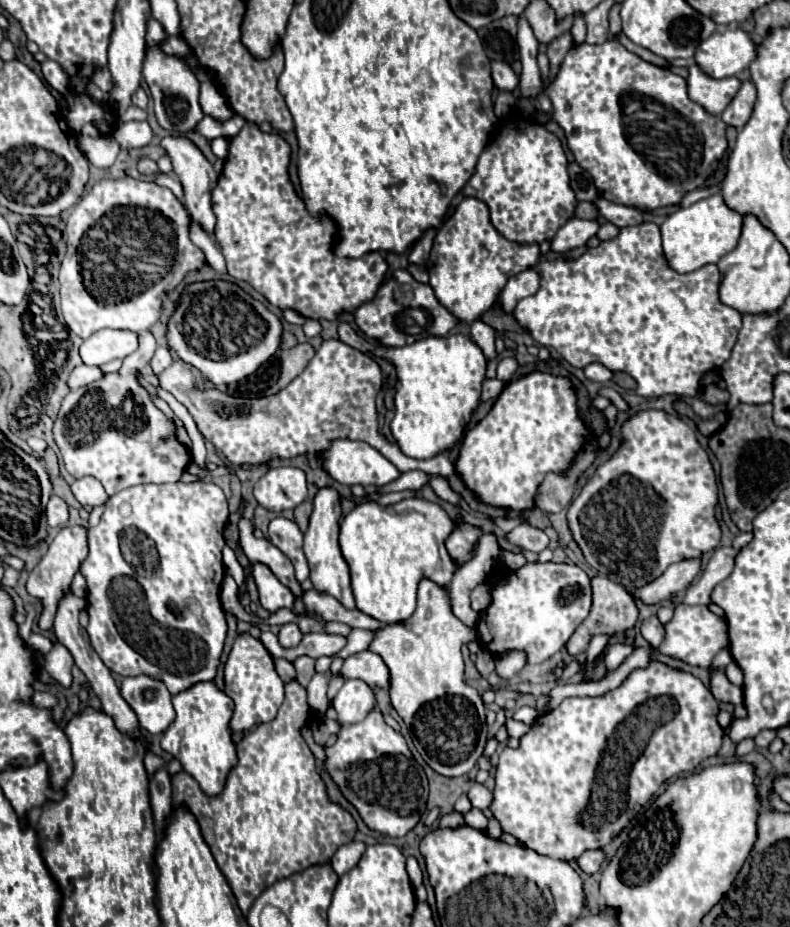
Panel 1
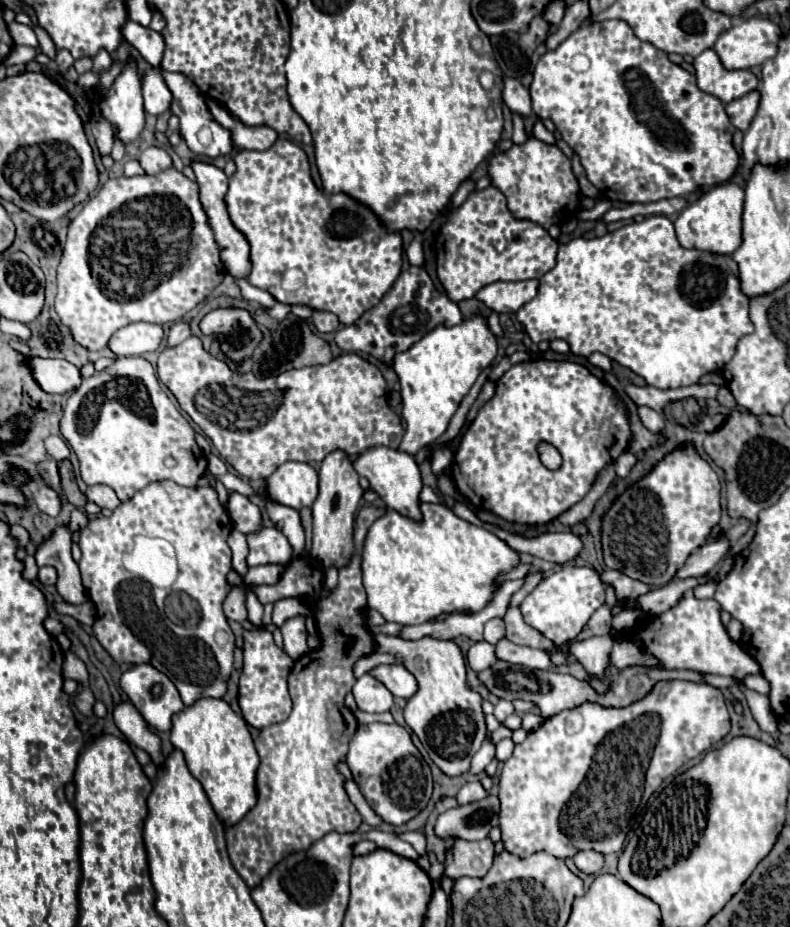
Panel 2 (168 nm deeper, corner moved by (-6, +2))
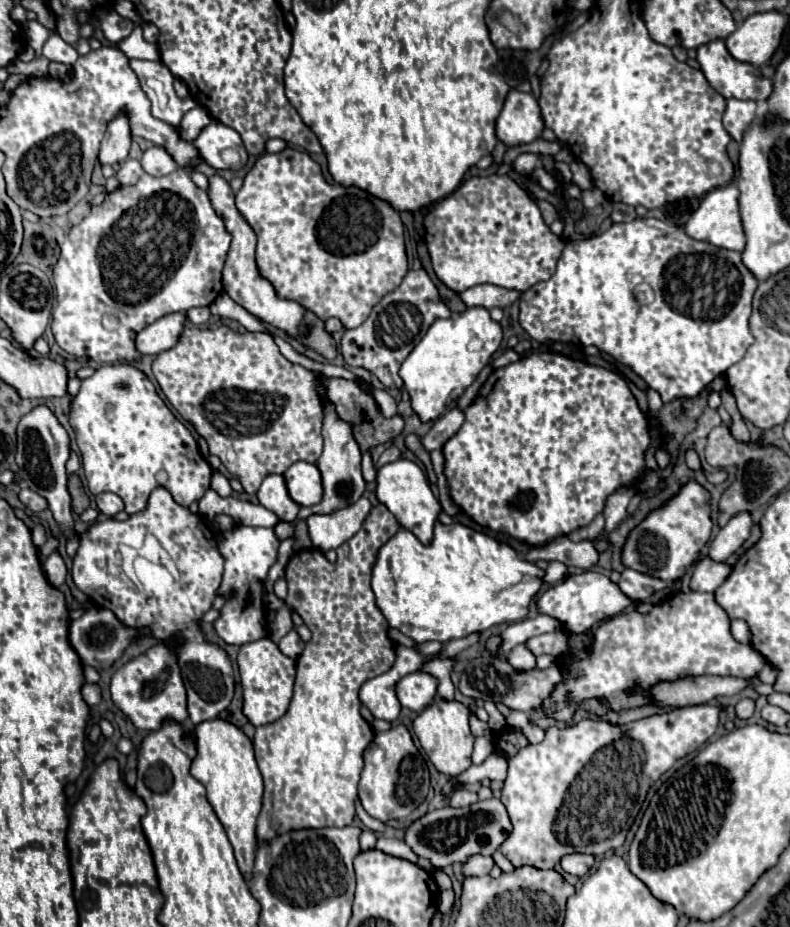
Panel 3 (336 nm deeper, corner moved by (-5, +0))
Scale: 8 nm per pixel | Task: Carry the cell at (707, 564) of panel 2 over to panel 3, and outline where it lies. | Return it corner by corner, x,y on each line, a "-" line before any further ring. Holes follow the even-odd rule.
741,511
735,517
731,517
731,521
725,527
721,527
717,537
713,539
709,547
709,557
713,561
725,561
731,553
735,553
749,539
751,527
753,527
751,513

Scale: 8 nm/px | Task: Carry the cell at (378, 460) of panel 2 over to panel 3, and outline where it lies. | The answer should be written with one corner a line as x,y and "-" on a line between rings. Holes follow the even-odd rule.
397,459
377,471
377,499
395,515
399,525
411,531
423,545
429,545
433,539
433,527
441,513
441,505
435,499
425,473
407,459

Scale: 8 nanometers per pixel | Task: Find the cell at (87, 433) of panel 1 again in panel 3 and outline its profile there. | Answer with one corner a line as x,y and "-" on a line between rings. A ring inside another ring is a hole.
129,363
103,365
89,379
83,379
79,395
75,397
69,413
69,421
75,429
75,439
81,451
83,469
91,493
117,493
125,501
125,511
131,515
147,507
149,493
155,487
165,487
183,507
199,501
209,489
213,471
209,463
201,457
191,431
169,411
169,407
157,395
155,385
137,367

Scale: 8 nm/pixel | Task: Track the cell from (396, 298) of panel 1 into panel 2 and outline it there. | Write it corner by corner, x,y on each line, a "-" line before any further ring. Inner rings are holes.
408,267
400,273
390,291
382,301
368,309
356,323
336,331
336,343
342,351
368,353
384,363
392,363
394,353
406,351
420,337
428,335
438,325
454,327
462,323
462,313
454,301
450,301
442,291
438,291
424,271
424,267

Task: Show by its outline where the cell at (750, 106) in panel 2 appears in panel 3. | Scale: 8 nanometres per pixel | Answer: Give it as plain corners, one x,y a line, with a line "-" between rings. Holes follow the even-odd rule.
727,99
727,109
723,115
725,131
741,143
745,129
755,121
755,101
741,101
741,99

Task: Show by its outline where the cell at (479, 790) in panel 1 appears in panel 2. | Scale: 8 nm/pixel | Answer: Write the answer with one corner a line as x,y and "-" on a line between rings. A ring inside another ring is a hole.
472,781
472,783
466,783
466,785
458,791
456,799
458,799
458,805
468,805
468,803
474,803
474,801
484,799
486,795
488,795
486,789
484,789
478,781

